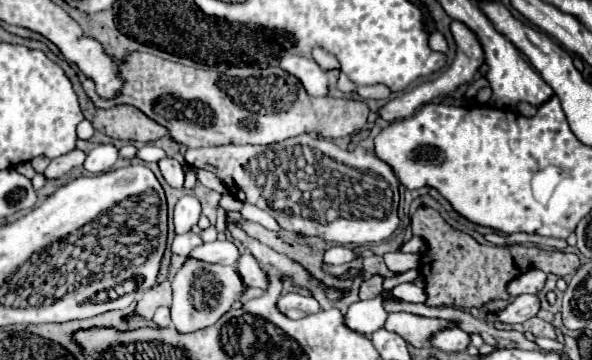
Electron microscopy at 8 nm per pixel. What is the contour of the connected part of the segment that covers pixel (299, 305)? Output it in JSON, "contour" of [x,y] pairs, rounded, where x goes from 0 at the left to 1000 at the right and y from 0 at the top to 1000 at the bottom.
{"contour":[[[476,817],[470,833],[470,856],[486,883],[497,883],[497,889],[507,889],[507,883],[541,861],[537,839],[527,822],[510,822],[510,817]]]}

